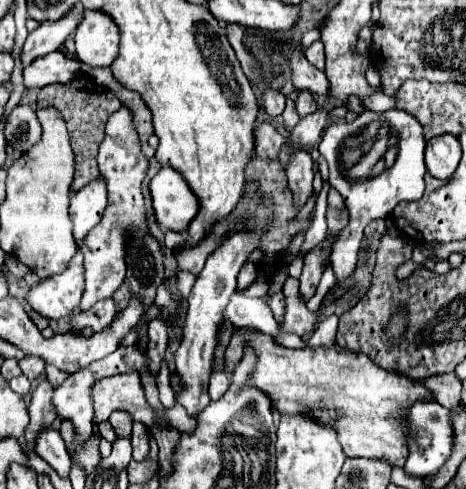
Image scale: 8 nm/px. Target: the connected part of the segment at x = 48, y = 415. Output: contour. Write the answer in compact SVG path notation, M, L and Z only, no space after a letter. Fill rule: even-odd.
M42 380L38 388L32 392L32 402L30 402L30 424L26 428L26 440L28 446L34 448L36 432L40 432L42 426L52 426L56 420L56 412L52 410L52 392L54 388L50 386L48 380Z

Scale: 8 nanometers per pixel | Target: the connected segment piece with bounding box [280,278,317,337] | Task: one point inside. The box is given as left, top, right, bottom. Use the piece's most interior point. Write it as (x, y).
(299, 320)

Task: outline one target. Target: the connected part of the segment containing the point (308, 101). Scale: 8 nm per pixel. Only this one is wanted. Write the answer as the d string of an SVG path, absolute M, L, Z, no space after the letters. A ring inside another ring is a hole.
M302 90L296 98L296 110L300 116L306 116L306 114L312 114L316 110L316 102L312 98L312 92L306 92Z

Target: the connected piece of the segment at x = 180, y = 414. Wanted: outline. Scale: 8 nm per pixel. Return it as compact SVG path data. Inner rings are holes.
M176 404L172 410L166 410L166 416L180 432L192 432L192 428L196 426L196 420L188 420L188 414L184 412L184 408L180 408L180 404Z

